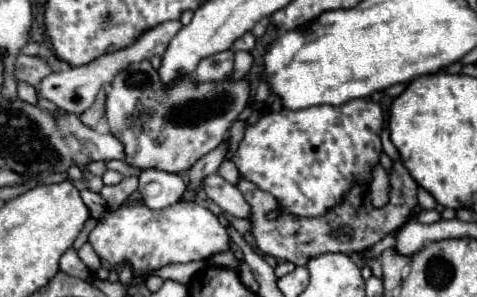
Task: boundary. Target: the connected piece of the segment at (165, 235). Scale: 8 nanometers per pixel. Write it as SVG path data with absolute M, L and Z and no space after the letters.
M129 200L117 210L107 210L93 232L89 242L97 256L109 264L129 264L135 276L145 276L167 264L209 260L219 252L229 250L229 234L217 216L197 202L177 202L163 210L147 208L139 200Z

